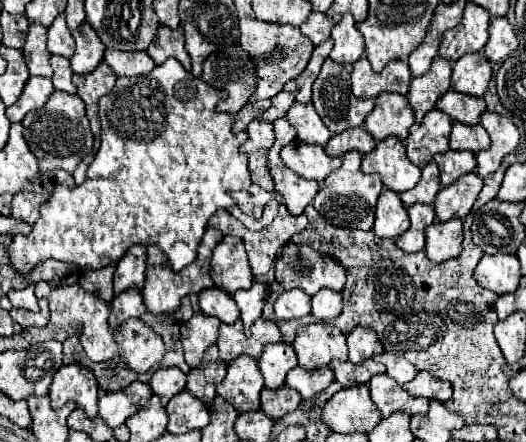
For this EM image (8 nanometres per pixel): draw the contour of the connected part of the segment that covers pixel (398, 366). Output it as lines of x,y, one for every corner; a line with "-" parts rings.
382,353
382,355
376,355
372,359
378,361
378,363
384,363
386,365
386,373
390,377
394,377
398,381
398,385
404,385
404,383
412,381
414,375
416,375
416,367
410,361
406,361
404,357
400,357
400,355

